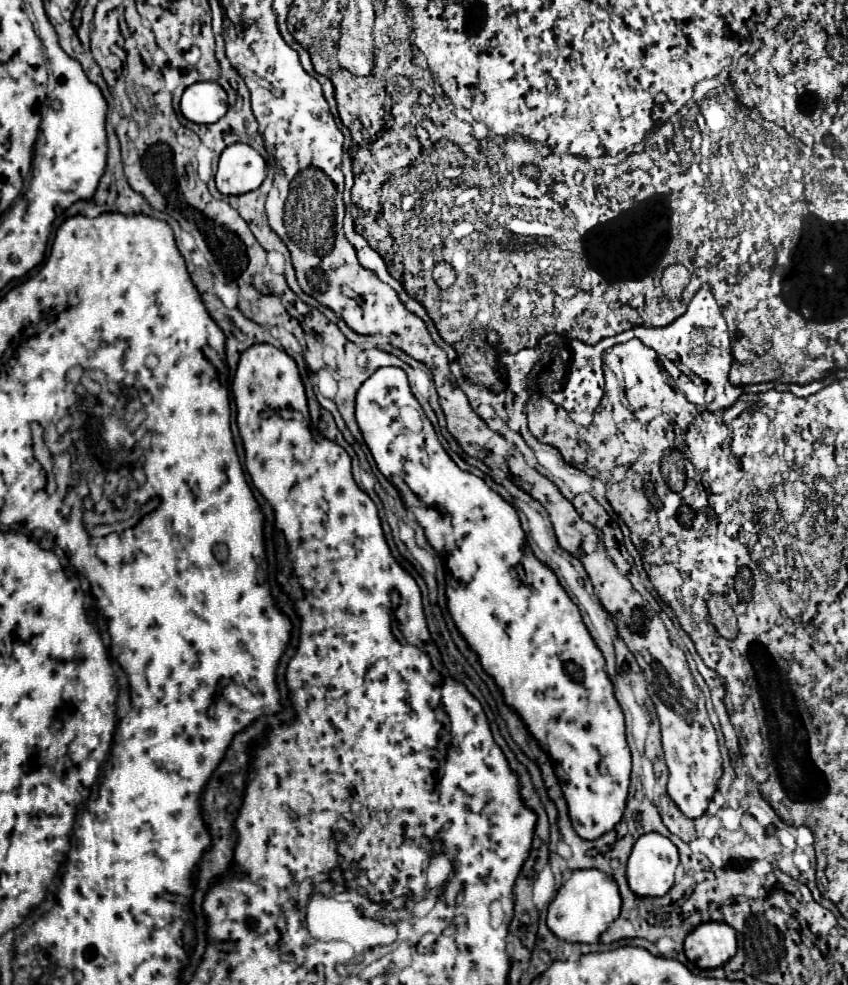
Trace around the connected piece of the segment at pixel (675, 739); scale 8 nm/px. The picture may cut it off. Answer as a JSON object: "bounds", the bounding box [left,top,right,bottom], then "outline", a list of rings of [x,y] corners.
{"bounds":[583,543,723,819],"outline":[[[603,543],[597,549],[597,565],[583,565],[583,567],[585,567],[595,591],[597,591],[597,597],[599,597],[601,605],[605,607],[605,611],[611,615],[613,623],[617,625],[619,637],[627,643],[629,651],[635,655],[639,667],[645,673],[645,679],[647,679],[647,685],[649,685],[649,695],[651,695],[651,699],[653,699],[653,703],[657,707],[659,721],[661,721],[663,751],[665,751],[665,759],[667,759],[667,767],[669,767],[667,793],[669,793],[669,797],[673,799],[673,803],[681,809],[681,813],[685,817],[697,819],[707,811],[707,805],[713,799],[713,795],[717,791],[717,783],[719,783],[719,779],[723,775],[723,759],[721,759],[721,751],[719,751],[719,743],[717,743],[717,733],[715,733],[715,729],[713,729],[713,725],[711,725],[711,721],[707,717],[705,697],[703,697],[701,689],[697,687],[697,683],[695,683],[695,679],[693,679],[693,675],[689,671],[685,653],[679,647],[671,645],[669,633],[667,633],[663,621],[659,619],[659,615],[647,607],[643,597],[633,589],[631,581],[623,573],[619,573],[615,563],[605,553]]]}

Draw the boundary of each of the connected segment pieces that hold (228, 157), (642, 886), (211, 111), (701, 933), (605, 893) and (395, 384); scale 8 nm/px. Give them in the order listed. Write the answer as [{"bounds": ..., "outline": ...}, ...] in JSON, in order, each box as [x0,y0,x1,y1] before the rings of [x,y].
[{"bounds":[215,143,265,195],"outline":[[[233,143],[219,159],[215,183],[223,195],[243,195],[259,189],[265,175],[265,159],[251,145]]]},{"bounds":[627,833,679,897],"outline":[[[659,833],[641,835],[627,863],[627,881],[629,881],[631,891],[639,897],[663,897],[673,887],[677,865],[679,865],[677,847],[667,837]]]},{"bounds":[181,83,227,123],"outline":[[[193,83],[181,97],[181,113],[193,123],[215,123],[227,113],[227,93],[219,83]]]},{"bounds":[685,923,737,969],"outline":[[[701,923],[685,939],[685,955],[699,969],[725,965],[737,951],[735,929],[727,923]]]},{"bounds":[547,869,621,943],"outline":[[[579,869],[561,885],[555,899],[549,905],[547,927],[563,941],[571,943],[595,943],[601,933],[619,917],[621,897],[615,879],[597,869]]]},{"bounds":[355,367,631,839],"outline":[[[381,367],[379,371],[375,371],[359,389],[357,393],[357,411],[355,411],[355,417],[357,417],[357,423],[359,423],[359,429],[363,433],[363,439],[365,443],[369,445],[373,457],[375,457],[375,463],[379,467],[379,471],[387,477],[393,477],[393,475],[399,475],[407,487],[417,495],[417,499],[423,503],[421,507],[413,509],[413,515],[415,519],[419,521],[419,525],[425,529],[425,537],[427,541],[431,543],[431,547],[443,557],[445,561],[445,567],[449,571],[449,575],[455,579],[455,581],[449,581],[449,587],[447,587],[447,605],[449,605],[449,613],[457,625],[457,629],[461,631],[461,635],[467,639],[469,647],[479,655],[481,659],[481,665],[483,669],[495,679],[495,683],[499,685],[499,689],[503,691],[503,697],[505,697],[505,703],[509,707],[513,707],[521,719],[525,721],[527,729],[533,733],[533,737],[541,743],[541,747],[551,753],[549,757],[553,759],[553,763],[557,767],[563,769],[563,773],[567,775],[565,781],[561,781],[561,789],[563,789],[563,795],[567,799],[567,807],[569,807],[569,817],[571,817],[571,823],[573,823],[573,829],[577,831],[577,835],[581,839],[597,839],[601,837],[603,833],[609,833],[619,821],[621,821],[621,815],[625,811],[625,799],[627,799],[627,789],[629,789],[629,777],[631,777],[631,751],[627,747],[627,741],[625,741],[625,723],[623,723],[623,713],[621,713],[621,707],[613,695],[613,683],[609,681],[607,673],[605,673],[605,659],[599,651],[599,647],[595,645],[595,641],[591,639],[583,619],[581,619],[581,613],[577,609],[577,605],[569,599],[569,595],[565,593],[565,589],[559,585],[555,573],[543,565],[535,555],[531,555],[529,547],[525,545],[525,533],[521,529],[521,523],[519,523],[519,517],[517,517],[517,511],[501,497],[497,495],[493,489],[489,489],[485,485],[483,479],[475,477],[473,473],[467,473],[467,471],[461,471],[453,459],[447,455],[447,451],[443,449],[443,445],[439,443],[435,431],[433,431],[433,425],[431,421],[425,417],[421,405],[417,403],[417,399],[413,397],[411,389],[409,389],[409,383],[407,383],[407,375],[403,369],[399,367]]]}]

